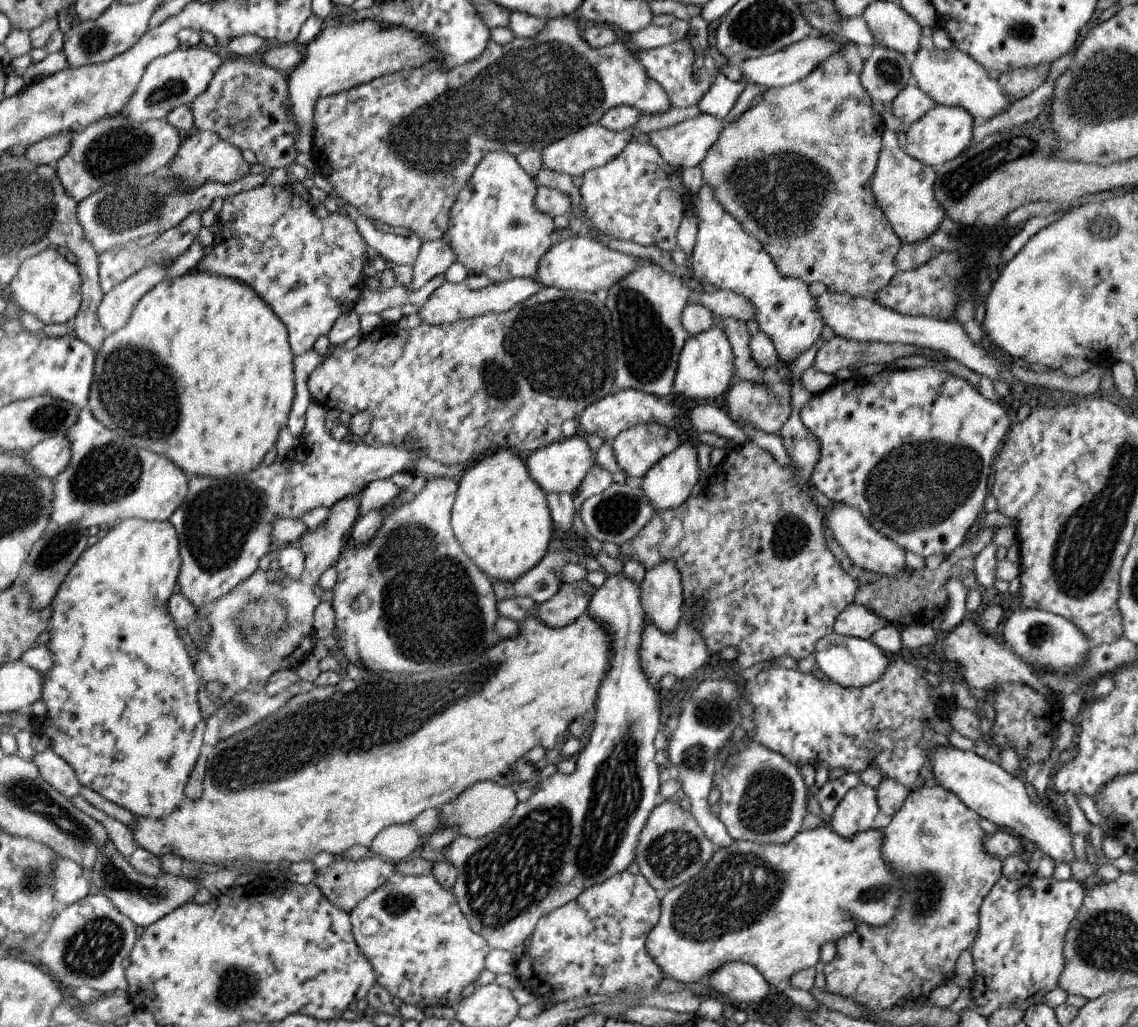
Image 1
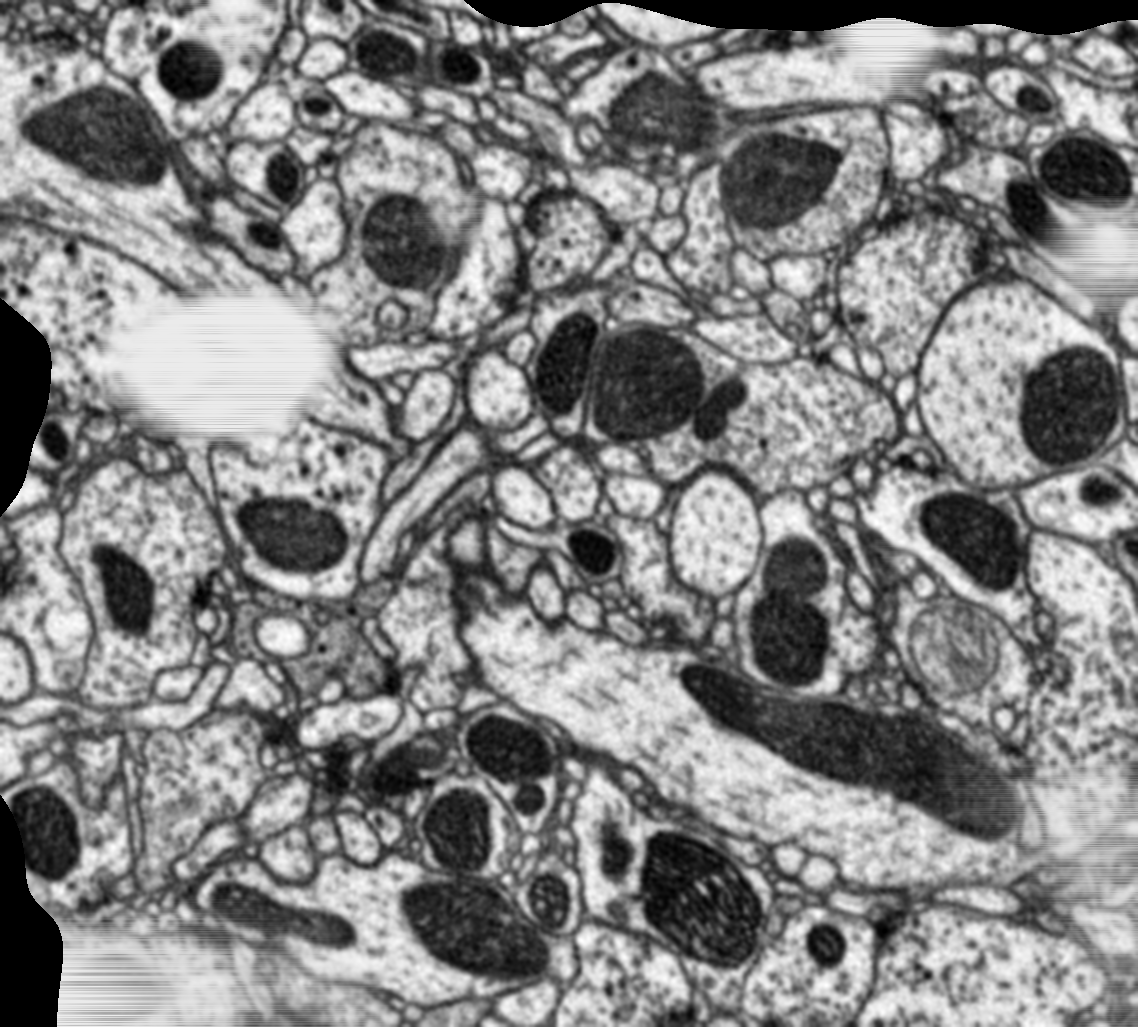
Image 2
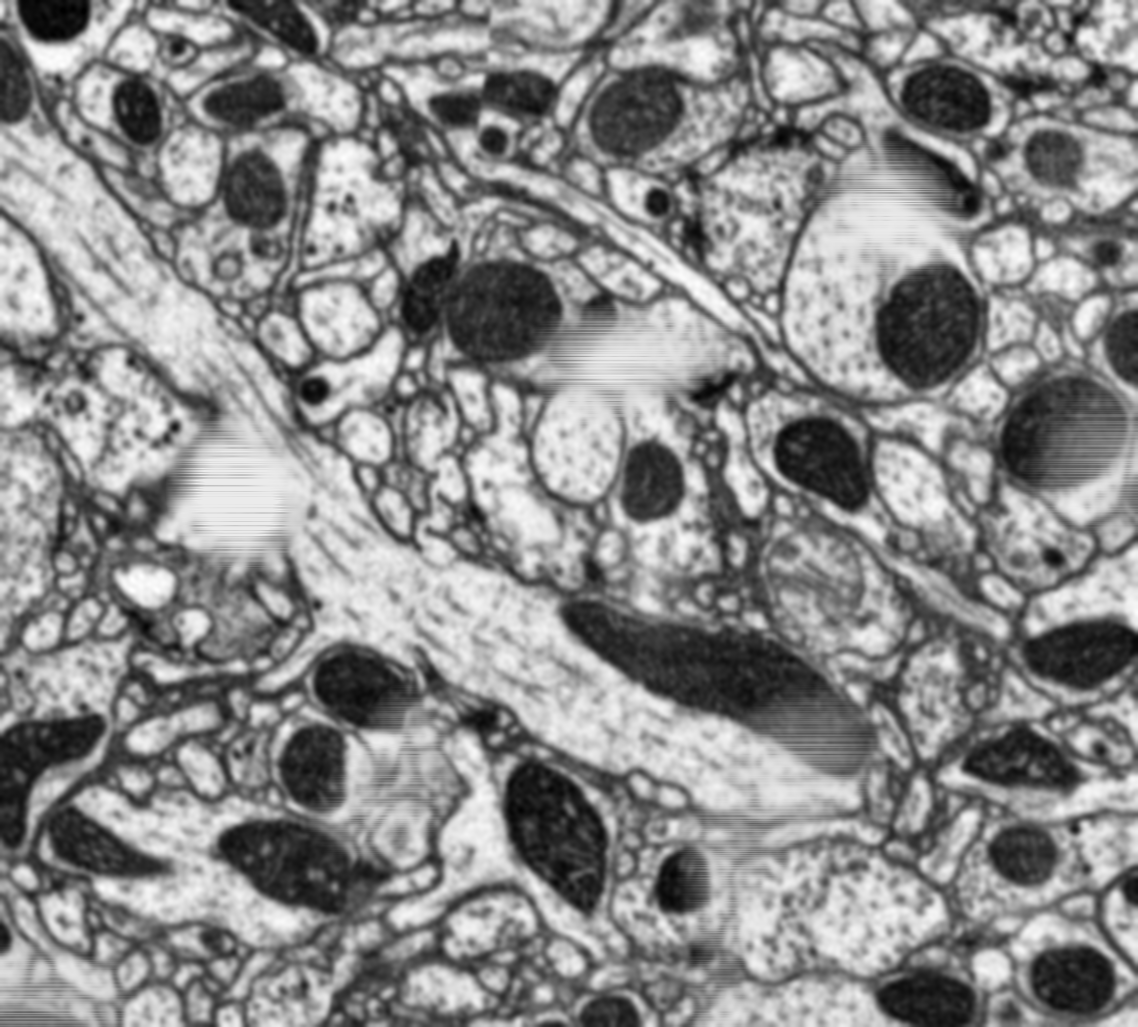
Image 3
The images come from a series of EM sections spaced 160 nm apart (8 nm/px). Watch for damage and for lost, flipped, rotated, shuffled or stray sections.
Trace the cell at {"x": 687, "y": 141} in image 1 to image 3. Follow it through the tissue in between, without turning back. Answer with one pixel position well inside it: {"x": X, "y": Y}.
{"x": 304, "y": 95}

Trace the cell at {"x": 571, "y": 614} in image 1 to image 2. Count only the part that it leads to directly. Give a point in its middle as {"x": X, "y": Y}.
{"x": 635, "y": 633}

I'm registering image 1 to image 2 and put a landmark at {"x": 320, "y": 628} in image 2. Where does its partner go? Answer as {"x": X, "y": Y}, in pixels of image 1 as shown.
{"x": 896, "y": 584}

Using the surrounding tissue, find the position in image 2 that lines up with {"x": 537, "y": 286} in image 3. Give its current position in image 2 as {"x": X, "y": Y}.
{"x": 675, "y": 362}

